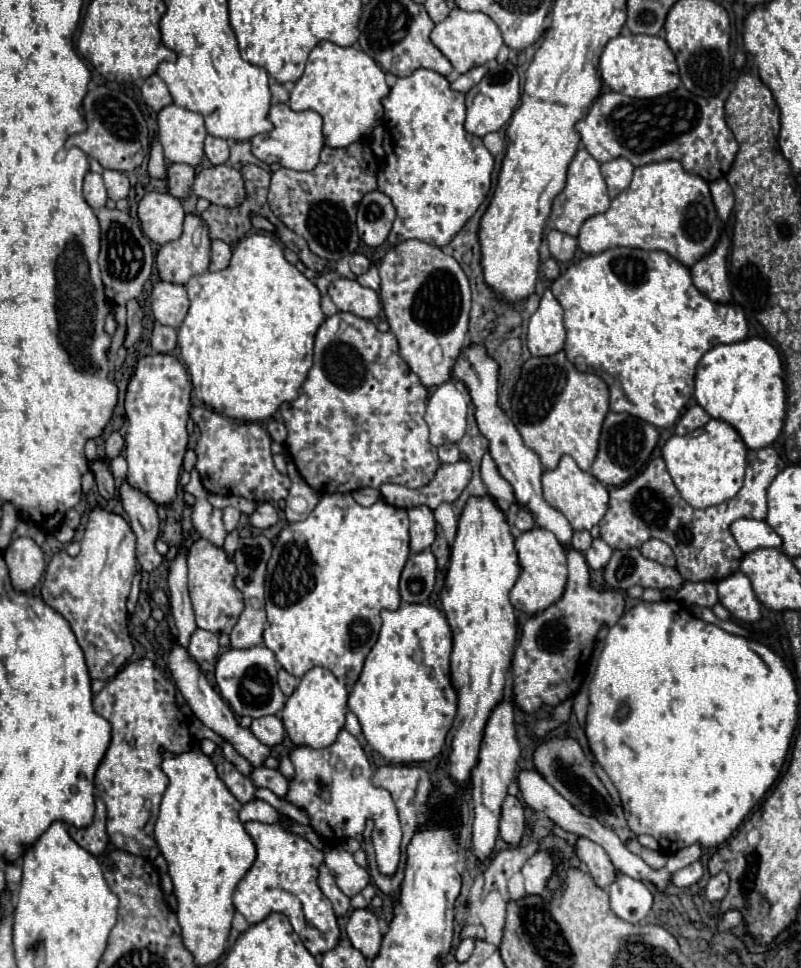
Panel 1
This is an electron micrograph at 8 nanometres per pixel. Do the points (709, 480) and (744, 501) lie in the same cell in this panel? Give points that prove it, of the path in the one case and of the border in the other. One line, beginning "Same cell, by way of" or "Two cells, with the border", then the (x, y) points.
Two cells, with the border (670, 475), (674, 485), (678, 488), (678, 493), (693, 508), (701, 509), (718, 506), (720, 503), (733, 499), (742, 488), (747, 457)

